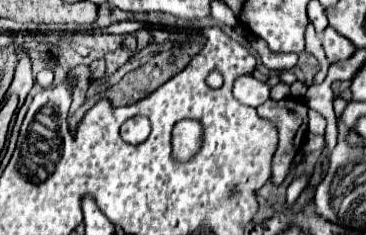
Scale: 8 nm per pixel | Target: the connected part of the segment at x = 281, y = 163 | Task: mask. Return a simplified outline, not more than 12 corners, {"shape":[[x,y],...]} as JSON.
{"shape":[[268,100],[258,116],[278,128],[270,179],[281,184],[306,138],[308,116]]}

